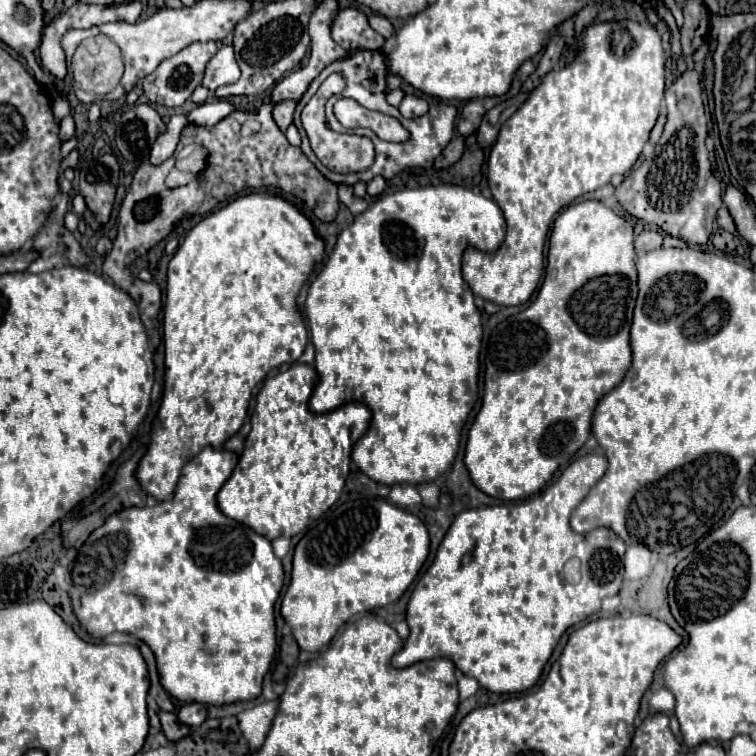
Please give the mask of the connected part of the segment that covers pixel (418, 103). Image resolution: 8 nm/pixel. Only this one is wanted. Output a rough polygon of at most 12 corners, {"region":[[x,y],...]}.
{"region":[[406,95],[398,109],[404,117],[428,113],[428,103],[418,95]]}

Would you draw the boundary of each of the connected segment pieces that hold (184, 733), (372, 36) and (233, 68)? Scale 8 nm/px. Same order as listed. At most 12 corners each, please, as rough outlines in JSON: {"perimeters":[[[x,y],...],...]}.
{"perimeters":[[[160,711],[162,731],[174,743],[192,733],[176,713]],[[344,9],[332,39],[346,51],[382,49],[364,11]],[[232,45],[206,65],[204,85],[214,91],[240,77]]]}

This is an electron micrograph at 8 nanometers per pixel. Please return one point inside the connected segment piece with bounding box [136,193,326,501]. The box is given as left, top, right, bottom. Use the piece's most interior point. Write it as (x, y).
(230, 317)

